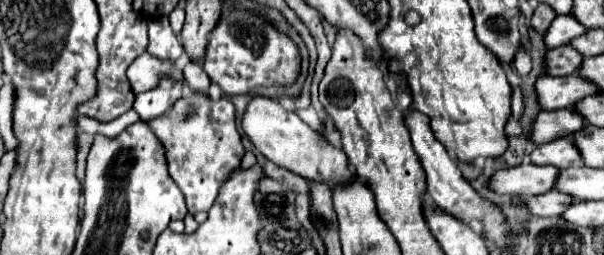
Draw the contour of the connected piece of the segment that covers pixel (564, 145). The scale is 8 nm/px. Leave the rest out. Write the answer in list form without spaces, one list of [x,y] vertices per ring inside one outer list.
[[[569,138],[553,140],[547,144],[537,146],[531,154],[529,160],[539,166],[555,166],[555,168],[565,168],[565,166],[583,166],[579,150],[569,142]]]

